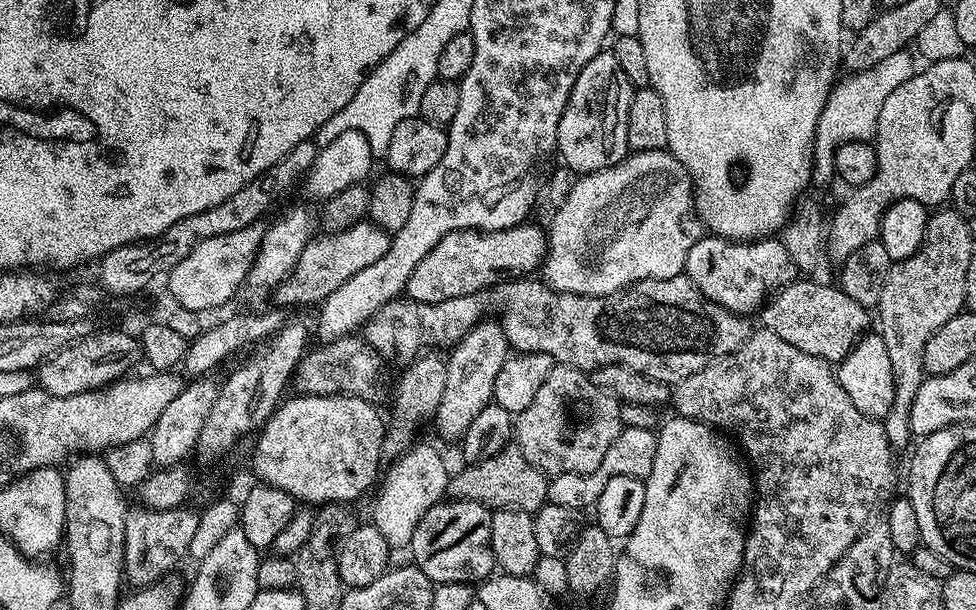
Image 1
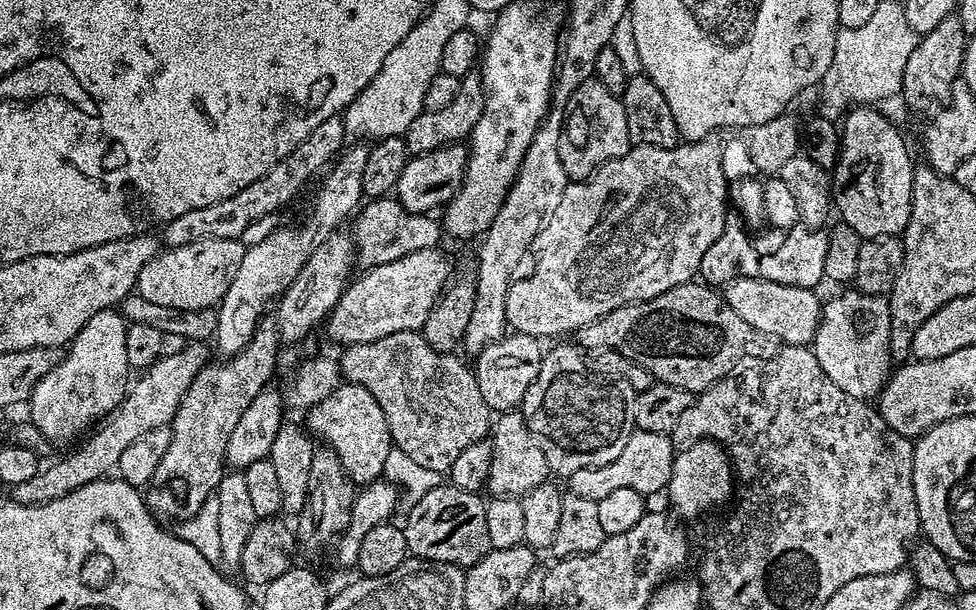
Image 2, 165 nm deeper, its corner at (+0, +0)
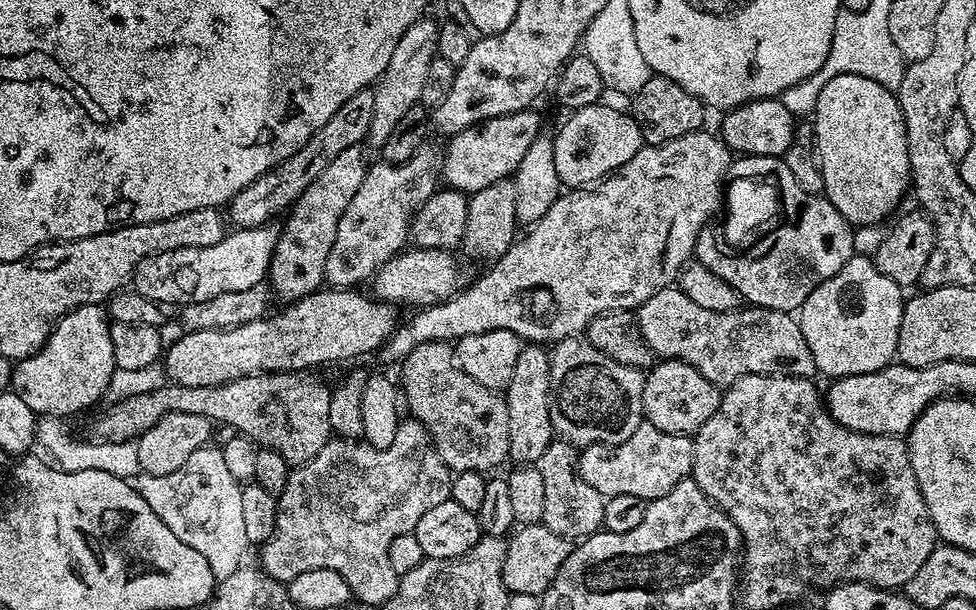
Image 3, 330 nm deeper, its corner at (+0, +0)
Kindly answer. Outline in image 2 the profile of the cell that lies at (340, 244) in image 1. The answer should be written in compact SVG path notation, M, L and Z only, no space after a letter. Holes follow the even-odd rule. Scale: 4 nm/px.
M391 195L369 199L359 209L355 220L356 225L350 228L350 235L356 246L356 264L364 270L386 266L386 262L398 262L398 258L414 254L414 250L434 248L441 243L442 224L435 215L406 210Z

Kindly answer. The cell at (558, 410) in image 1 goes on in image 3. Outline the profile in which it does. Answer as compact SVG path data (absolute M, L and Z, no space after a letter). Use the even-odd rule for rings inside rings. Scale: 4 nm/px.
M567 336L565 340L557 340L551 345L550 382L548 383L548 401L550 402L550 422L553 433L567 444L578 450L589 448L591 444L621 444L638 430L644 420L642 410L642 390L645 373L639 368L627 368L614 358L606 358L602 350L594 350L587 338Z

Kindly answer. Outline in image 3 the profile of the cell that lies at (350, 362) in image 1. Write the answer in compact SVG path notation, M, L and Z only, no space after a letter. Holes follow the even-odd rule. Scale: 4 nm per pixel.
M435 340L434 342L426 342L420 344L412 351L409 356L404 357L402 361L404 367L404 388L402 384L402 400L410 411L411 419L417 420L428 431L429 441L436 448L436 452L440 456L440 462L447 466L453 473L457 472L482 472L491 473L491 468L496 468L500 463L508 460L508 447L510 446L510 414L508 413L507 399L499 392L491 392L486 386L482 386L482 382L474 382L474 378L470 378L470 374L466 374L456 362L456 354L451 343L443 340Z

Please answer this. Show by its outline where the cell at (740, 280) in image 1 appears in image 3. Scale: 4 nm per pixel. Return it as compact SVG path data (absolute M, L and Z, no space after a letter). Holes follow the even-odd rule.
M823 194L809 195L801 204L785 203L782 216L788 221L777 223L768 235L760 238L764 248L752 260L724 260L708 236L696 240L700 250L694 256L699 263L714 270L718 278L726 278L741 301L757 308L795 313L819 284L834 278L846 266L854 254L854 228Z

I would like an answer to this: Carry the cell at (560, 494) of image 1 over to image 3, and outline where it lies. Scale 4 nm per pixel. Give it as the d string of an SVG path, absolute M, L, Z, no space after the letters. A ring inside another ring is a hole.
M642 422L638 426L638 430L634 430L634 434L630 434L630 438L626 438L626 442L614 445L591 444L589 448L583 449L579 453L576 469L579 470L580 477L590 486L594 486L594 490L598 490L598 494L602 494L605 498L618 494L634 494L634 498L642 498L647 501L657 500L662 498L662 494L670 494L670 490L674 490L674 486L678 486L678 482L691 477L692 442L692 436L666 434L666 430L658 430L658 426Z

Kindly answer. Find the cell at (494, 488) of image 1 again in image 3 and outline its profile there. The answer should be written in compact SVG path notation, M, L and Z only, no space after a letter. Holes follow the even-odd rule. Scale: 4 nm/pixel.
M529 343L521 347L518 366L514 366L514 378L510 378L506 389L508 413L510 414L510 446L508 460L520 466L532 466L542 458L542 450L554 439L550 422L548 383L550 382L550 355L547 347Z

